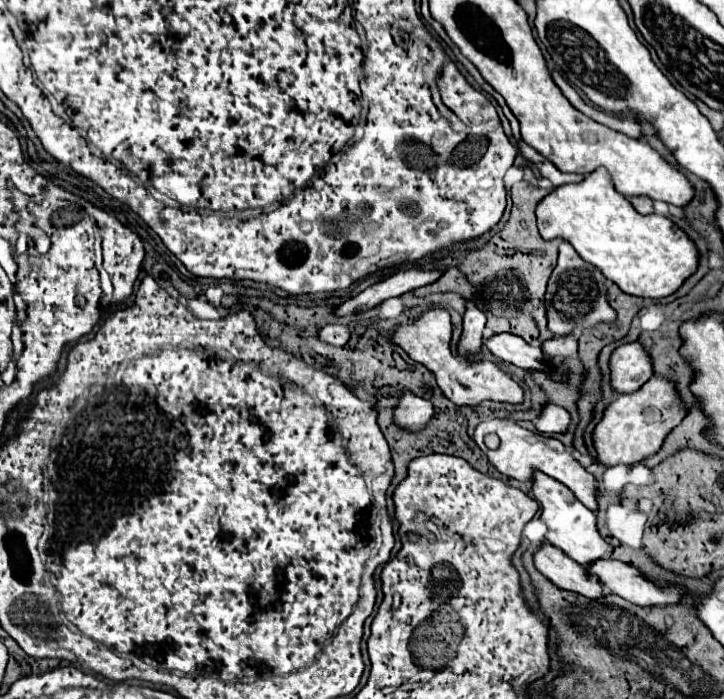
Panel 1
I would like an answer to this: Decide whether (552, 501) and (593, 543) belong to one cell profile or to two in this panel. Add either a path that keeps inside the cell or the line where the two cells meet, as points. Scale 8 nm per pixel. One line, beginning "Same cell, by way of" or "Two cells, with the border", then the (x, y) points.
Same cell, by way of (555, 499), (566, 519)

